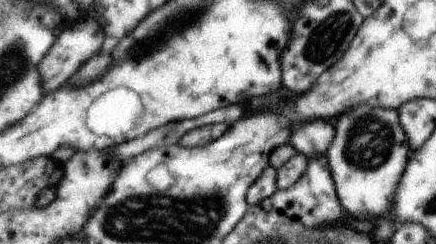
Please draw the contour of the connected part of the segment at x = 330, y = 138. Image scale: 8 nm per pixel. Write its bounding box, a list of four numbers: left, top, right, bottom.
[290,118,336,158]

